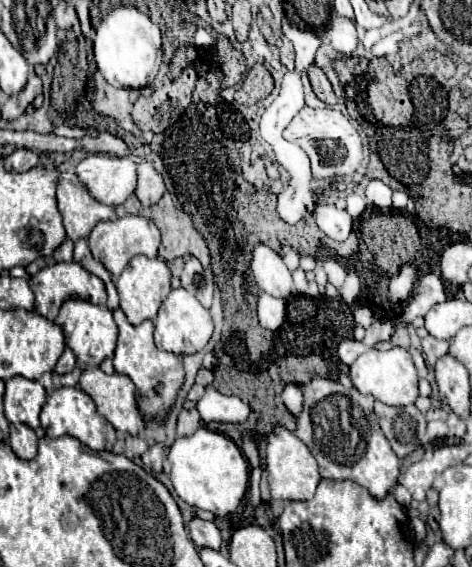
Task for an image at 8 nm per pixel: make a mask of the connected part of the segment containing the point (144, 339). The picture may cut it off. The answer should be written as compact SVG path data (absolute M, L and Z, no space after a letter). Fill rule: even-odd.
M122 309L114 311L114 321L120 329L118 335L118 345L116 345L116 353L114 353L114 369L116 373L128 375L132 379L132 383L136 385L136 395L138 395L138 411L144 417L146 423L152 423L154 419L162 419L168 421L178 391L184 385L184 367L178 355L168 353L168 351L160 351L154 345L152 333L154 333L154 323L152 321L144 321L142 325L132 325Z

